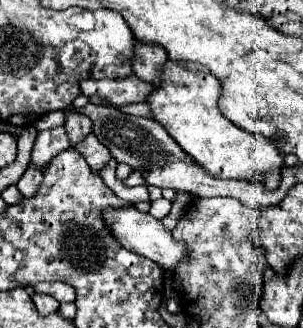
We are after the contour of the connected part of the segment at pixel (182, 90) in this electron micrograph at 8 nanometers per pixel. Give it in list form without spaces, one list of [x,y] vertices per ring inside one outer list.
[[[167,61],[161,65],[161,85],[153,89],[147,103],[153,119],[159,121],[181,149],[203,165],[207,173],[231,179],[259,179],[267,189],[277,189],[285,155],[279,153],[275,141],[245,133],[245,129],[225,119],[217,107],[219,95],[221,83],[205,67]]]

